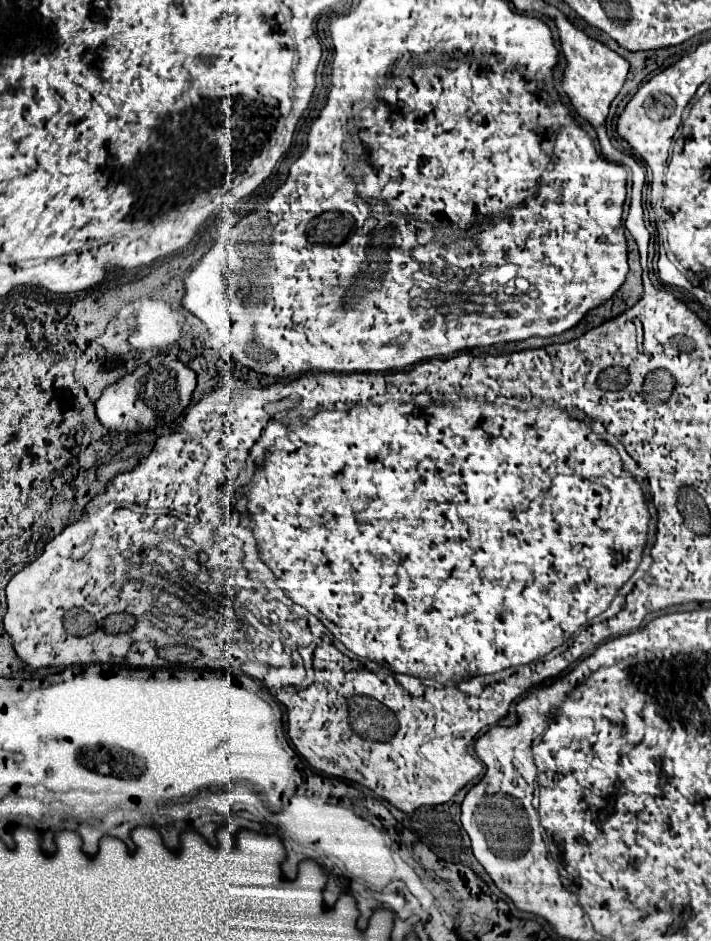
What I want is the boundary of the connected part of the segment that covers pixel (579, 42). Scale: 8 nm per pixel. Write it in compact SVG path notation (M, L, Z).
M555 16L553 22L559 28L561 52L563 52L565 62L567 62L565 72L563 72L563 80L561 80L563 92L567 94L573 110L595 128L602 154L614 156L614 162L620 162L622 158L625 160L622 152L611 146L611 142L609 142L609 136L607 136L607 130L605 130L605 118L607 118L607 112L609 112L609 104L619 94L619 90L623 88L627 70L629 70L629 62L623 56L619 56L617 52L613 52L609 46L605 46L603 42L593 40L585 32L577 30L565 16Z

